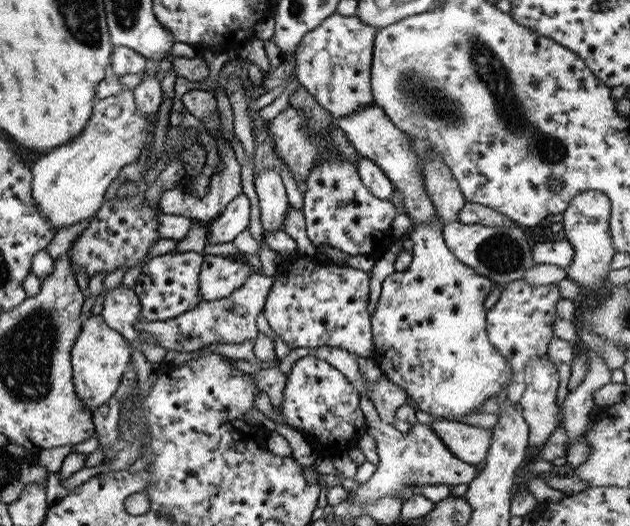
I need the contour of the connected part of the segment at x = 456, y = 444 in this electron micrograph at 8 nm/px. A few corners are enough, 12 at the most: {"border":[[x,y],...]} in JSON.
{"border":[[446,419],[428,425],[460,462],[480,467],[491,430]]}

